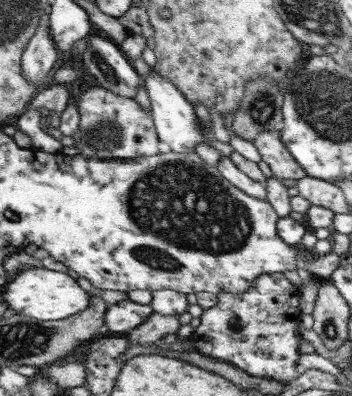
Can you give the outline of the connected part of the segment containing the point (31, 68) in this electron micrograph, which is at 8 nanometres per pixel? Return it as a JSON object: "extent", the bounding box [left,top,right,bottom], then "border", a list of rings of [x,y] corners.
{"extent":[23,21,59,84],"border":[[[41,21],[37,35],[29,42],[23,57],[24,76],[34,84],[44,84],[59,60],[57,43],[51,37],[49,21]]]}

